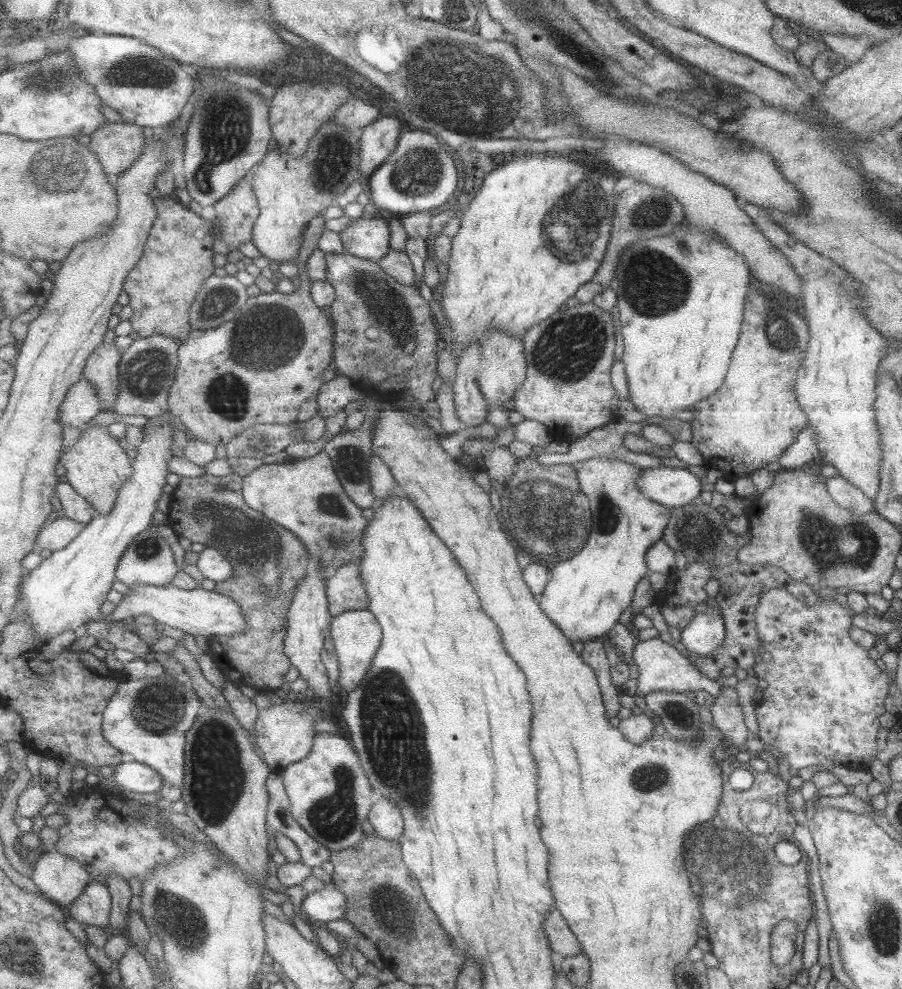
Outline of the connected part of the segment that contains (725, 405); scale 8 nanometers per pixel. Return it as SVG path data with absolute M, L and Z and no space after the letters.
M751 289L745 297L743 322L738 339L730 356L730 363L723 384L707 398L696 402L691 411L694 419L689 422L690 443L702 456L703 466L716 467L731 481L750 477L753 470L764 468L768 462L776 462L785 449L795 442L799 431L806 427L806 416L795 398L795 372L805 356L808 345L808 328L804 317L792 303L786 303L780 295L769 295L765 290Z

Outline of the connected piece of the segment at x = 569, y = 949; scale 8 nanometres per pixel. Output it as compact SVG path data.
M554 905L548 910L546 920L542 925L550 942L552 952L557 959L565 956L575 956L580 952L580 944L576 942L576 936L571 932L571 929Z

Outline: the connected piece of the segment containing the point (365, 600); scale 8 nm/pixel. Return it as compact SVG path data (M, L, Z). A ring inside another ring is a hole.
M357 563L333 571L328 579L327 592L334 617L348 610L367 610L372 601L363 582L361 565Z

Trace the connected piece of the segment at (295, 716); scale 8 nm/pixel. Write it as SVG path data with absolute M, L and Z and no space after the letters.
M286 696L281 705L272 705L259 711L255 724L256 746L261 751L264 761L273 770L278 767L287 768L293 763L303 760L313 750L314 738L318 733L313 729L313 724L323 720L323 712L329 707L304 707L301 702Z

